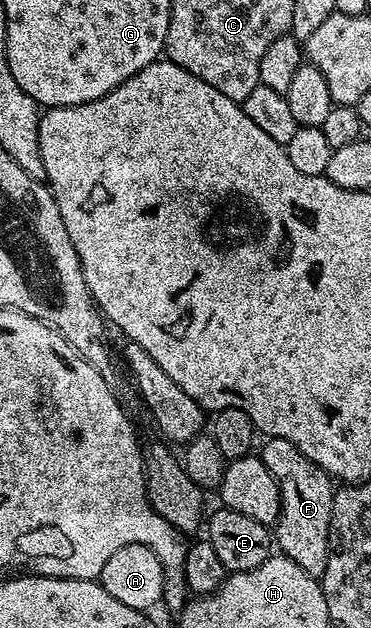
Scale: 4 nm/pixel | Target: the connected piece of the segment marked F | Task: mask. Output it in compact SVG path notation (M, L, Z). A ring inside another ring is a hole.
M266 437L265 443L259 446L259 457L263 464L275 476L281 493L281 515L275 523L275 546L285 557L295 560L303 572L312 578L320 579L327 568L329 555L329 529L335 493L334 479L329 477L319 464L307 460L291 440L279 440Z

